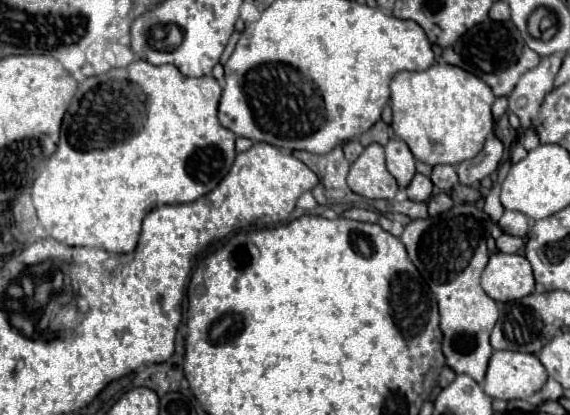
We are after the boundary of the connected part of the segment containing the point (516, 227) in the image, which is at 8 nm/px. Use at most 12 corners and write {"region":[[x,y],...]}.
{"region":[[505,210],[498,226],[504,233],[524,238],[528,218]]}

